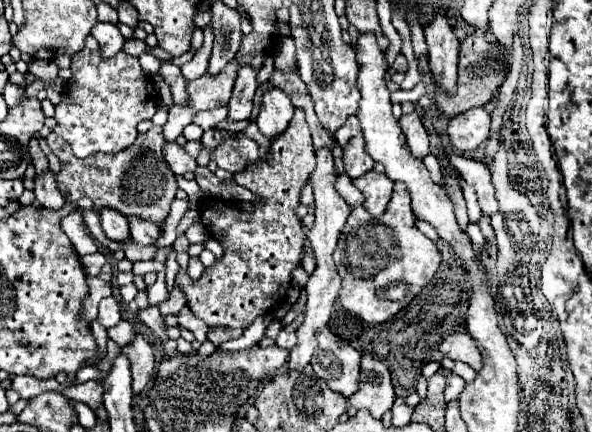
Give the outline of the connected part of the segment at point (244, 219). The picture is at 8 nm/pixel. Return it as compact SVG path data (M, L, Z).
M296 108L286 134L272 140L272 148L270 148L270 154L266 156L266 160L262 160L260 164L248 166L240 174L234 174L236 184L262 196L266 200L264 204L254 204L254 212L244 212L236 204L228 204L228 200L220 200L220 198L204 198L202 200L202 204L200 204L202 222L210 232L214 232L214 236L222 244L224 258L218 260L212 268L206 268L198 282L192 282L190 276L180 270L176 276L176 284L186 294L190 310L200 320L204 320L210 328L246 328L248 324L252 324L252 320L256 316L270 312L272 306L276 306L278 302L284 300L286 290L290 286L290 272L302 262L304 244L306 244L304 226L296 218L294 210L300 204L300 200L298 200L300 190L308 182L308 176L314 170L314 166L316 166L314 146L312 146L308 124L304 120L304 110Z

